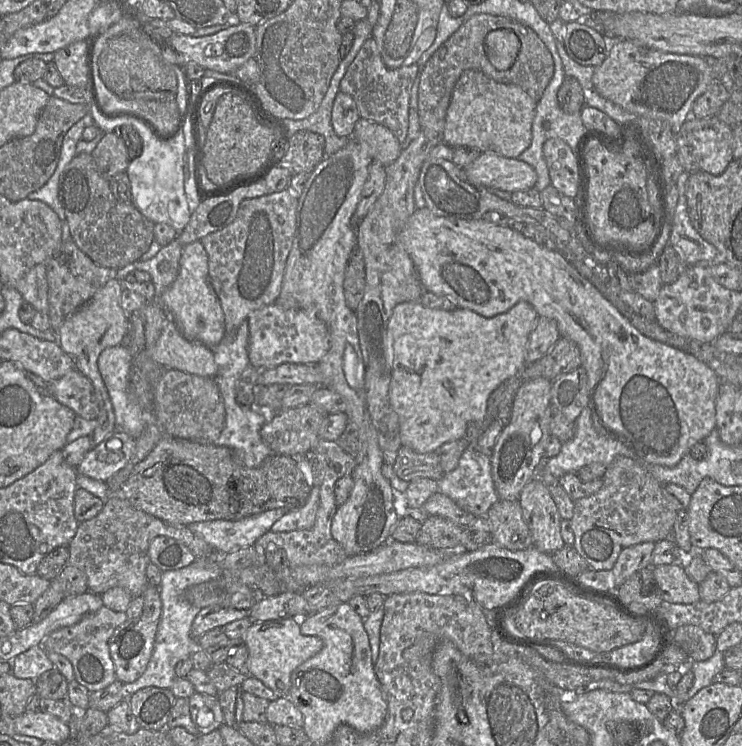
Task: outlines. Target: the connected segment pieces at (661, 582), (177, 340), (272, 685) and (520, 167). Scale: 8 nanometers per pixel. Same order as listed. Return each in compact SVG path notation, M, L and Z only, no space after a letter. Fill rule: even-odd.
M680 563L653 566L653 574L664 602L692 604L700 600L699 584L687 576Z
M171 319L165 322L150 356L164 370L175 369L211 378L217 373L212 350L186 340Z
M281 618L264 622L253 622L243 638L249 653L250 674L279 697L288 697L292 672L303 662L316 655L323 648L323 641L317 636L306 636L300 631L299 618Z
M482 153L464 171L476 185L510 193L534 188L537 182L537 174L529 164L495 153Z

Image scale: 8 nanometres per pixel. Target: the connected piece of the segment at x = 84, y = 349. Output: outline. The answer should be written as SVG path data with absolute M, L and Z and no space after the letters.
M116 279L109 280L102 288L100 288L91 299L89 299L82 307L75 313L69 316L64 323L57 330L57 342L65 353L70 355L74 360L75 369L86 376L92 383L96 398L99 405L98 426L90 436L93 445L100 444L113 432L115 432L115 413L103 379L98 370L97 360L99 354L106 348L121 345L124 343L124 336L129 331L129 315L121 308L121 286Z

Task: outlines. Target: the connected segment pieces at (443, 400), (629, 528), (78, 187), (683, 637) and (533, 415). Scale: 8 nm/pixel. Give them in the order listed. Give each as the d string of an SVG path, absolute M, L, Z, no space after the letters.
M419 301L397 304L388 323L392 357L389 399L399 418L401 445L425 454L447 442L463 439L468 426L485 416L492 392L526 366L527 345L538 318L532 305L525 301L492 318L460 307L454 310L434 309L423 306Z
M616 456L606 467L602 481L603 485L597 493L574 501L573 517L570 522L575 537L573 547L590 569L610 571L623 549L644 542L656 543L664 539L671 539L677 511L662 495L661 483L631 457Z
M76 154L59 177L58 198L64 209L71 239L78 248L99 266L120 269L140 257L154 240L155 224L142 215L132 202L120 202L111 193L109 180L98 171L92 154Z
M684 625L677 628L670 642L678 645L690 661L705 661L716 651L716 637L695 625Z
M536 378L524 382L514 398L510 423L497 439L491 455L491 474L500 500L518 500L525 485L535 478L535 467L544 456L550 437L550 401L552 382Z

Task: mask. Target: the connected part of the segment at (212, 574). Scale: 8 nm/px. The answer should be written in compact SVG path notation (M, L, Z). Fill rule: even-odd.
M219 557L198 558L191 565L174 571L162 572L158 587L162 614L157 628L151 659L144 673L134 682L123 684L123 700L146 687L171 688L175 677L175 667L183 659L191 657L198 648L197 640L191 636L191 626L201 609L179 600L179 595L189 586L215 580L221 577Z

